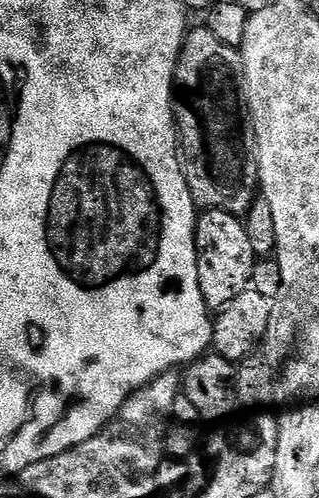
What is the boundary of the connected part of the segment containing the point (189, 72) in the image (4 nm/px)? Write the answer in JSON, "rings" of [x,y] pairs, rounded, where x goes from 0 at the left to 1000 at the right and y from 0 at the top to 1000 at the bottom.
{"rings":[[[652,54],[589,60],[580,92],[567,96],[567,110],[555,116],[555,145],[549,149],[549,241],[555,247],[555,273],[561,277],[561,313],[580,341],[580,365],[605,394],[608,412],[633,422],[683,420],[765,432],[781,426],[796,404],[812,394],[812,365],[806,359],[806,283],[787,273],[784,253],[774,249],[774,205],[762,193],[762,157],[755,151],[755,108],[740,96],[699,78],[687,78]]]}

